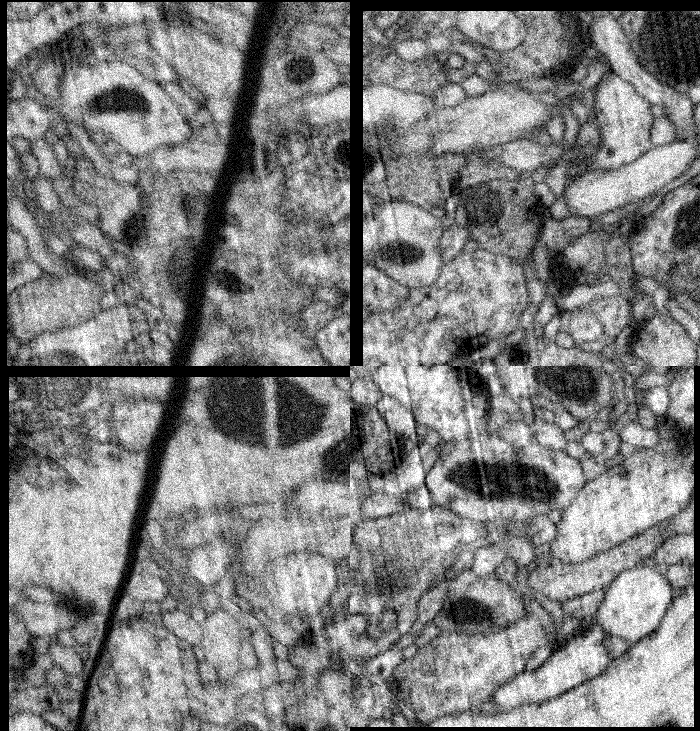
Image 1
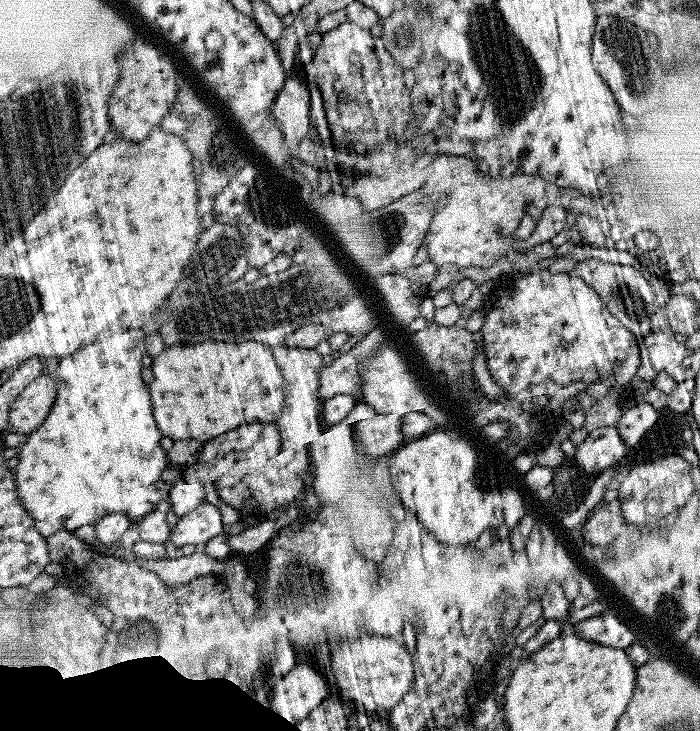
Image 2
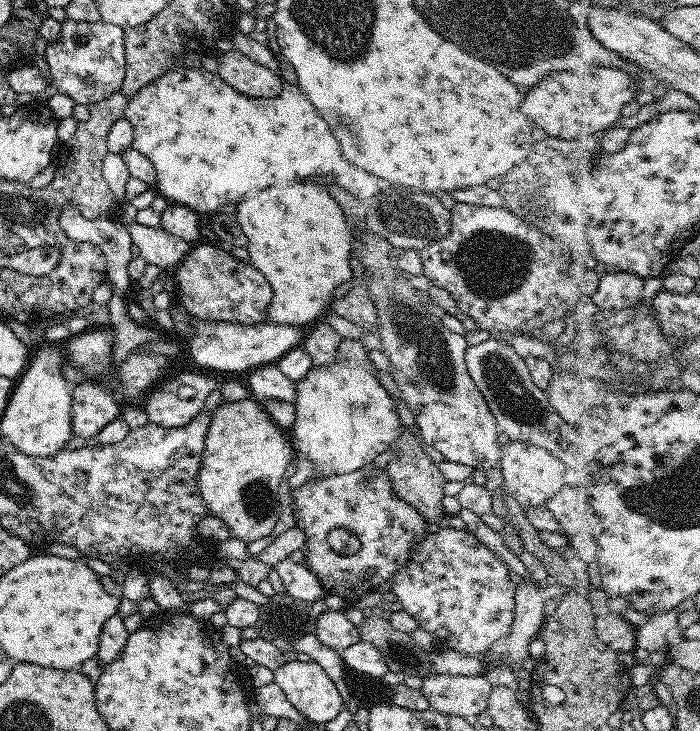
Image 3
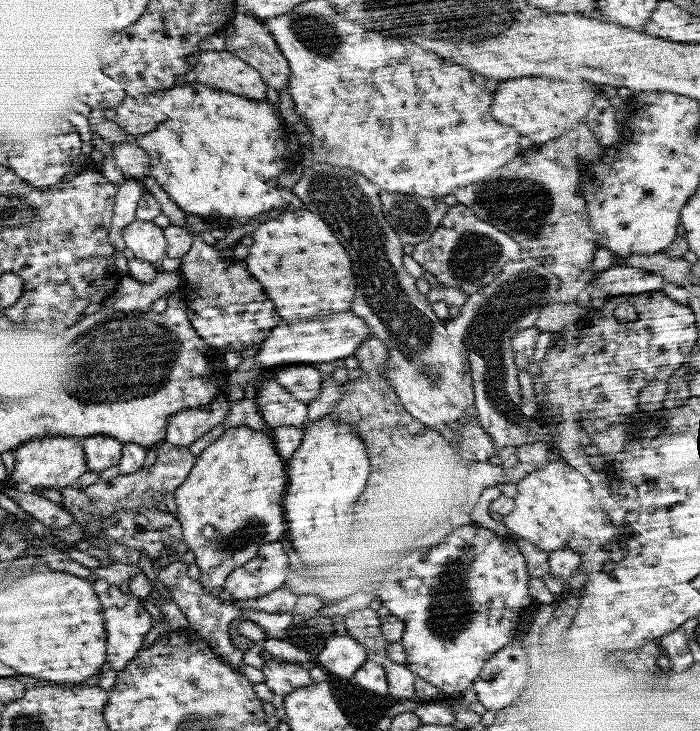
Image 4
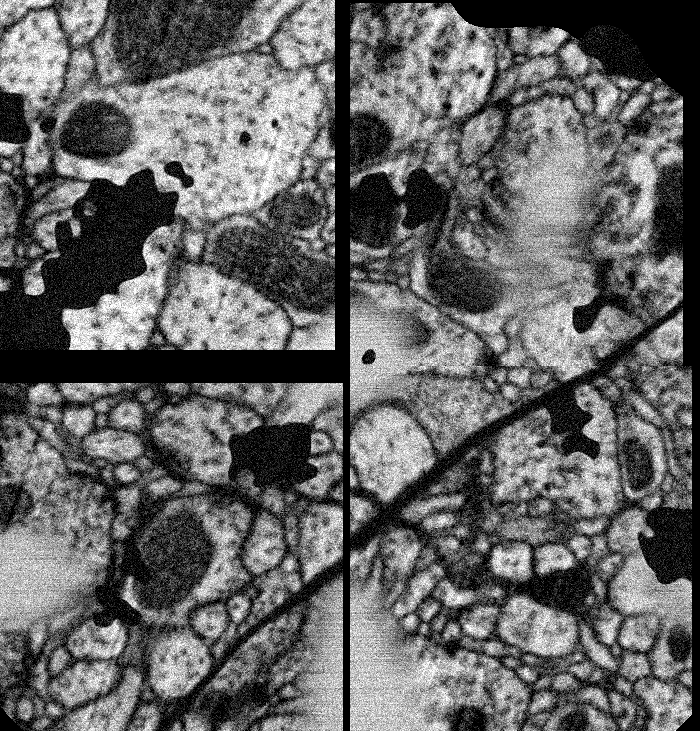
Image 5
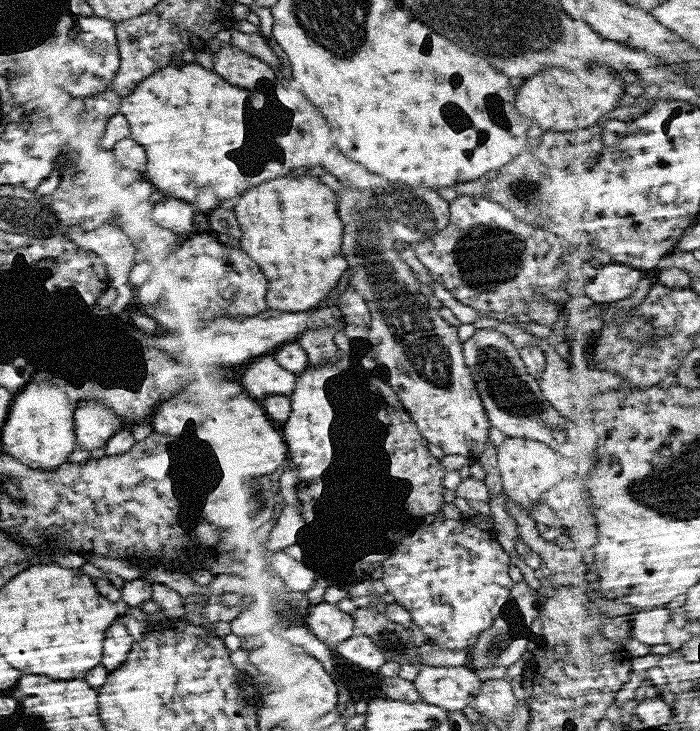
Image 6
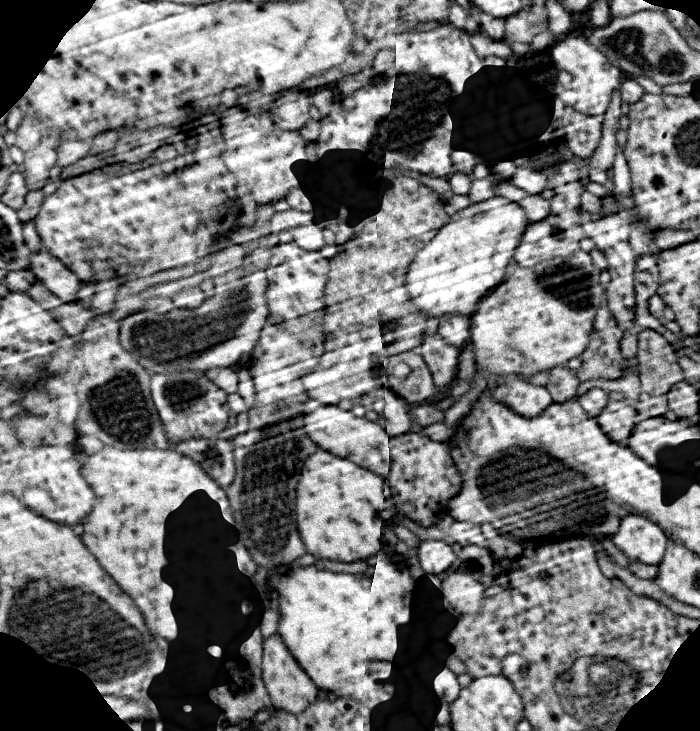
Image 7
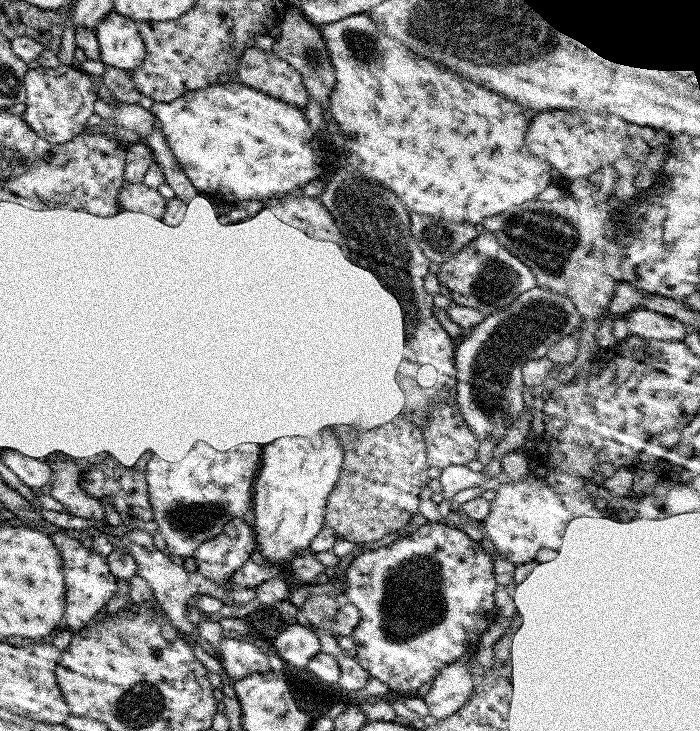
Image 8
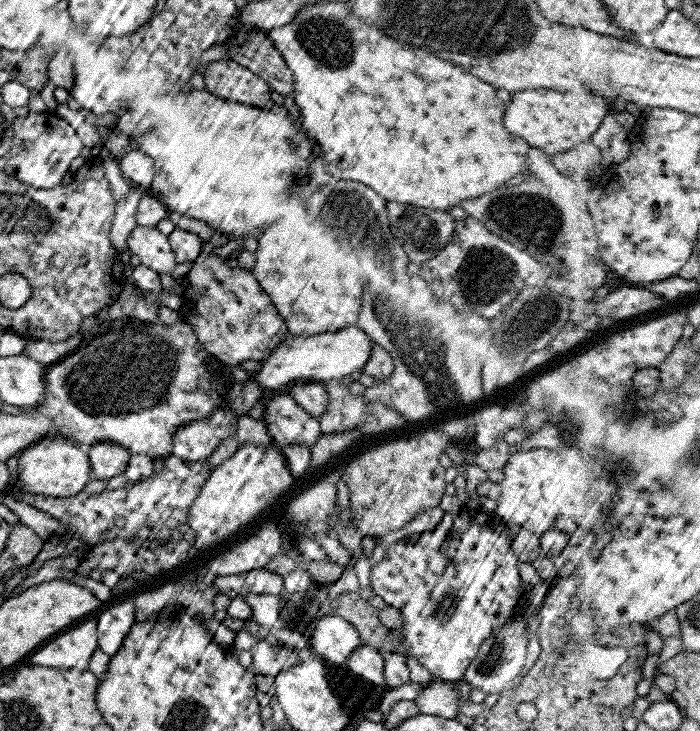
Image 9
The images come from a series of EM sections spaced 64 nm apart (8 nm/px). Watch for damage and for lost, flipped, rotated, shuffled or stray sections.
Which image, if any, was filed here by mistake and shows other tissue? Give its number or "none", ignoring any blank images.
1

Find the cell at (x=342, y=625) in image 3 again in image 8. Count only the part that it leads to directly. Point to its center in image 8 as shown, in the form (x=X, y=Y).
(x=297, y=644)

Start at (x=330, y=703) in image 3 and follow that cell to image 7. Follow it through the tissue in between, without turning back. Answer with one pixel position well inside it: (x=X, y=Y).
(x=594, y=77)

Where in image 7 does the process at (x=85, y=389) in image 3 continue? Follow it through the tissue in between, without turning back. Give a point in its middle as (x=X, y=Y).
(x=617, y=419)

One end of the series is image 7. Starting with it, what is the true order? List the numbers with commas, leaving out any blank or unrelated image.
7, 8, 4, 9, 5, 2, 6, 3

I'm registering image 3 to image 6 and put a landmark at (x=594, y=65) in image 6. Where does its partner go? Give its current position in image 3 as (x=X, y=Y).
(x=597, y=74)

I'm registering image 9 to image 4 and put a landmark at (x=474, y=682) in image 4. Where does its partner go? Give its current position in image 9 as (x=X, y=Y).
(x=468, y=672)

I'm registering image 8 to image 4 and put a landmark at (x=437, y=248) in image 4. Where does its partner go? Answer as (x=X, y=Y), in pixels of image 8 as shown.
(x=460, y=270)

